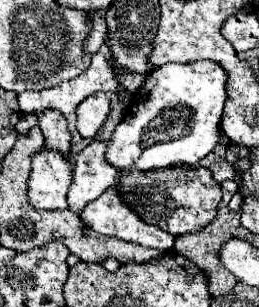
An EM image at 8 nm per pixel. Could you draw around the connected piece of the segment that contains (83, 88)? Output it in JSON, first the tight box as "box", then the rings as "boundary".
{"box":[19,52,119,134],"boundary":[[[97,52],[91,58],[91,66],[81,76],[77,76],[71,82],[63,82],[63,84],[59,84],[59,86],[55,86],[51,90],[23,92],[23,94],[19,94],[19,106],[21,106],[23,112],[33,112],[33,114],[39,112],[39,110],[43,110],[43,108],[57,108],[59,112],[65,112],[65,118],[69,120],[69,124],[73,124],[73,134],[77,134],[77,130],[75,130],[75,108],[87,96],[91,96],[95,92],[117,92],[117,88],[119,88],[119,82],[117,82],[117,76],[115,76],[113,68],[107,66],[107,58],[101,52]]]}

